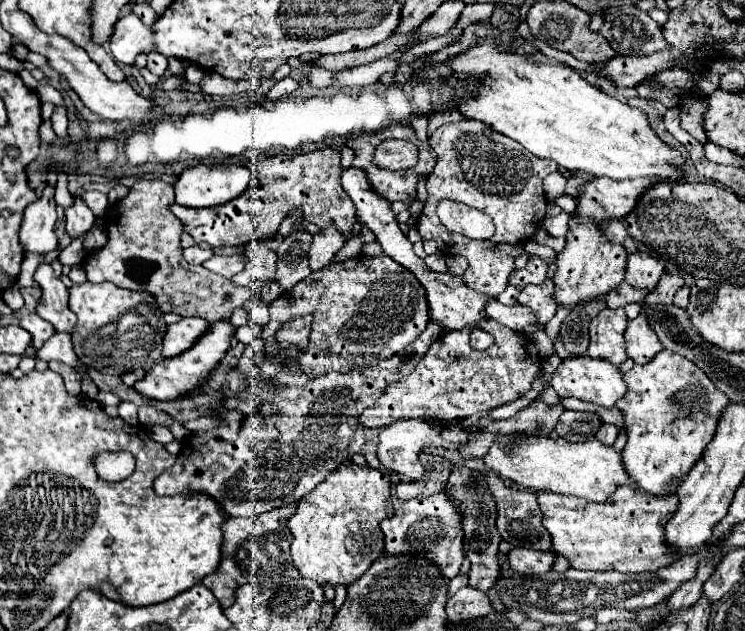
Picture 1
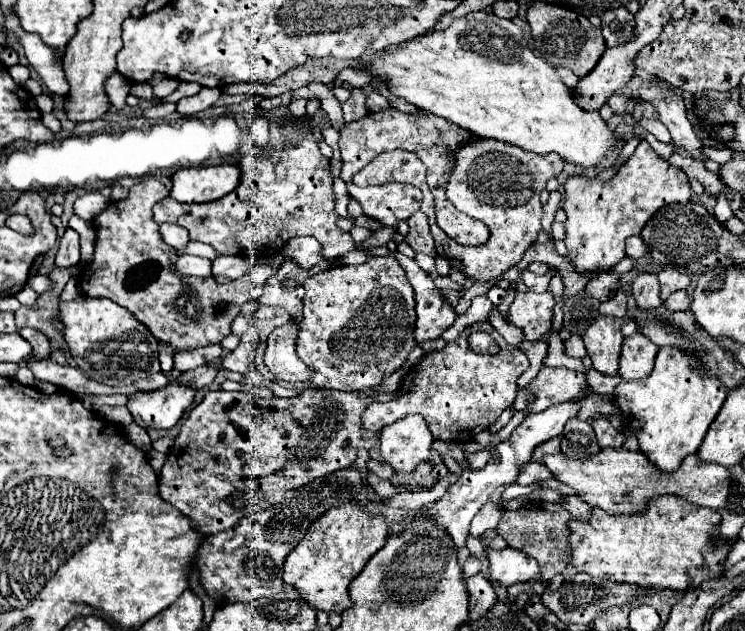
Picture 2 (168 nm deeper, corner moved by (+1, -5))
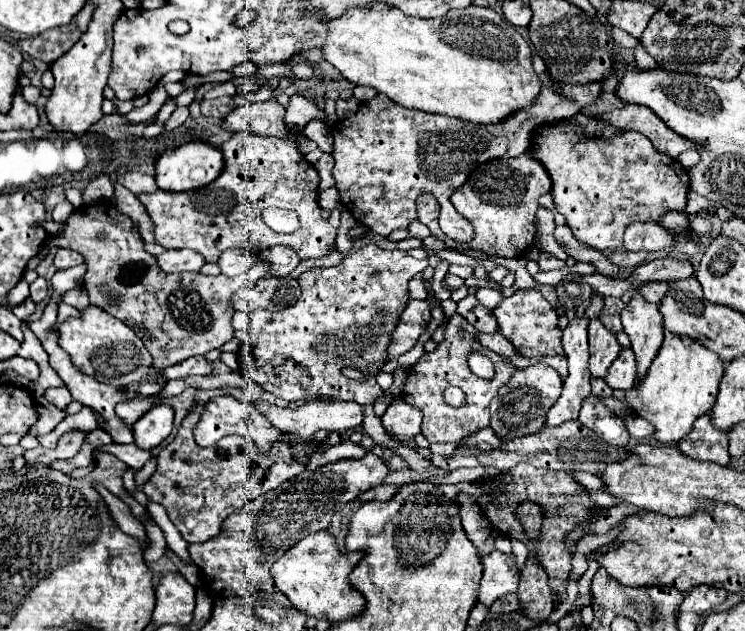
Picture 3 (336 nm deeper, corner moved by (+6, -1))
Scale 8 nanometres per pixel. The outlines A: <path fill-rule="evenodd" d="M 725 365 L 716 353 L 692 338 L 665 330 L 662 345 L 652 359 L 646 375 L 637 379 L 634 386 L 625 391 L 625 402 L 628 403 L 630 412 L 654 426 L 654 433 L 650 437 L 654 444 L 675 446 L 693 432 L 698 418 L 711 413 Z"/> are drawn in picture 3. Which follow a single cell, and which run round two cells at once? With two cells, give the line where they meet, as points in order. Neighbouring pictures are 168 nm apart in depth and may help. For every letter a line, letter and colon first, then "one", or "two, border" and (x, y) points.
A: one

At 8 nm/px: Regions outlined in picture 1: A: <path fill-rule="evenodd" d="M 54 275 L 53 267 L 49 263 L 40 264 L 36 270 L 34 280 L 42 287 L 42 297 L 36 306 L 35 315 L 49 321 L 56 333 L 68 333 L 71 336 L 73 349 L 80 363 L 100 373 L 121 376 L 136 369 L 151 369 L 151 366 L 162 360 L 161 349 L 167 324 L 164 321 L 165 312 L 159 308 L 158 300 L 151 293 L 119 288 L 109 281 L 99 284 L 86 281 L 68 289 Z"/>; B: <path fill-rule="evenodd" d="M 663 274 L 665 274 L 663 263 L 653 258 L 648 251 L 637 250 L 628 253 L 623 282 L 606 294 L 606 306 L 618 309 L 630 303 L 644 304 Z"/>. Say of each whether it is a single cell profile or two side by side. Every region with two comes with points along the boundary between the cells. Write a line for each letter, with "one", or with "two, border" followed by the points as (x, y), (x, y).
A: two, border (69, 289), (67, 306), (76, 317), (72, 335)
B: two, border (623, 282), (625, 281), (635, 287), (652, 289)

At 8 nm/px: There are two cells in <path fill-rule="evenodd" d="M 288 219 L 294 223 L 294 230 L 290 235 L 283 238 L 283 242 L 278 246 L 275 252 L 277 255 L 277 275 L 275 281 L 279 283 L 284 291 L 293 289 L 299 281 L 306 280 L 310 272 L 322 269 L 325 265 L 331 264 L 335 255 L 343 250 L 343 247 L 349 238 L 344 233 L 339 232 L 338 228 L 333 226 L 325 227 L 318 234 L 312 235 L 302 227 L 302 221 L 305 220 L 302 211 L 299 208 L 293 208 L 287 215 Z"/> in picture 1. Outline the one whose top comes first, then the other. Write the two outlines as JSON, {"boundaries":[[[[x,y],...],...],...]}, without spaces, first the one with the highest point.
{"boundaries":[[[[293,208],[287,215],[294,223],[294,230],[283,238],[275,252],[277,255],[277,275],[275,281],[284,291],[293,289],[299,281],[310,276],[309,250],[313,241],[312,233],[302,227],[305,220],[299,208]]],[[[333,226],[325,227],[318,234],[314,234],[309,250],[309,267],[311,272],[317,271],[331,264],[335,255],[343,250],[348,241],[344,233]]]]}

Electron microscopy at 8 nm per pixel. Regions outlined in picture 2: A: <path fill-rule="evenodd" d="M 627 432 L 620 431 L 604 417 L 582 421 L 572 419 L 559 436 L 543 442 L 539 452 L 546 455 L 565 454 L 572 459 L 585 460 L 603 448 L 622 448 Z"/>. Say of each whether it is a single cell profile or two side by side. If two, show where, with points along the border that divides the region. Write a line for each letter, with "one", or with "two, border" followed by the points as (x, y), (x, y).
A: two, border (590, 422), (594, 436), (602, 448)

